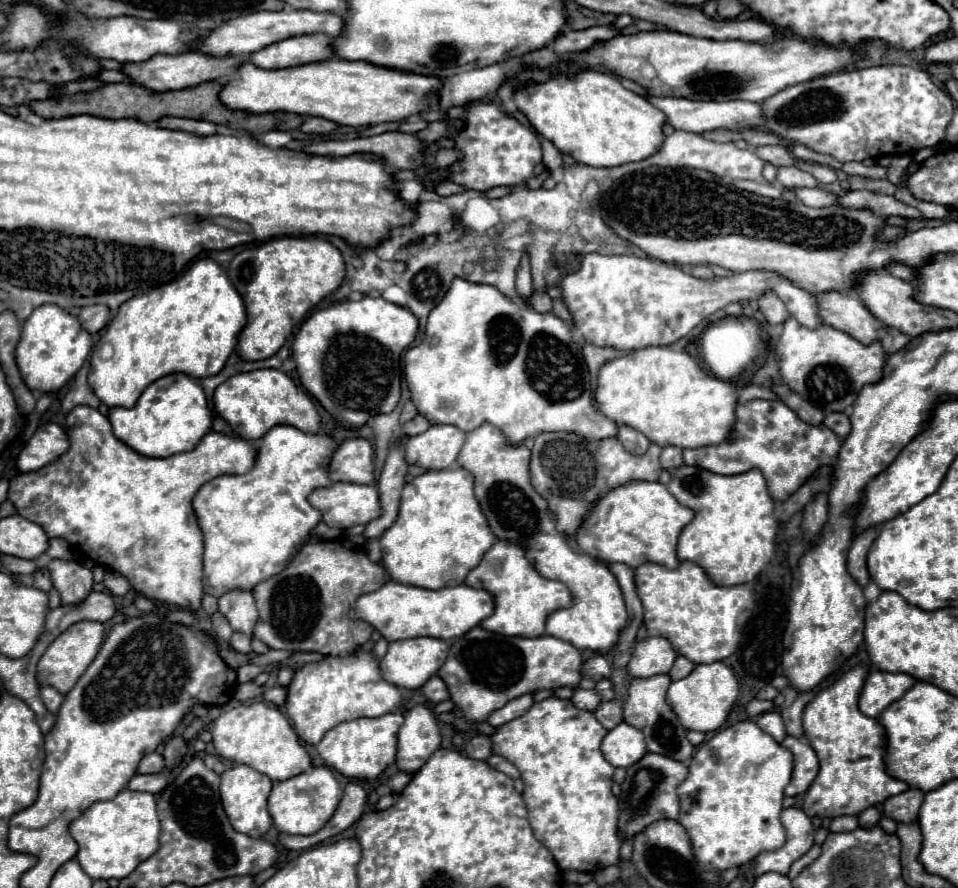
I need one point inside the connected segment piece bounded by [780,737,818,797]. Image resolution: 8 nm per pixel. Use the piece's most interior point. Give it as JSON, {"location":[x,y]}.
{"location":[805,761]}

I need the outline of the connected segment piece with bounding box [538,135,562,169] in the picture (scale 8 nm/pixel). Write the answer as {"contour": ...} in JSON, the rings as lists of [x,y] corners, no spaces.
{"contour":[[[538,135],[538,137],[542,141],[542,151],[544,151],[544,157],[542,157],[544,169],[560,169],[562,167],[562,153],[548,139],[544,139],[542,135]]]}

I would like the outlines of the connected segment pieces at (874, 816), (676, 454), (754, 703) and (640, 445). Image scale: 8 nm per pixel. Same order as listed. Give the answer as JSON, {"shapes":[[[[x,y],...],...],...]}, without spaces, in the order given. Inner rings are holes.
{"shapes":[[[[870,807],[870,809],[864,809],[860,815],[858,815],[858,821],[860,821],[860,827],[874,827],[878,823],[878,813],[880,809],[876,807]]],[[[664,447],[660,455],[660,463],[664,469],[676,469],[682,465],[682,449],[680,447]]],[[[753,699],[747,706],[746,712],[750,716],[757,716],[762,712],[770,711],[774,708],[773,701],[768,703],[766,700]]],[[[628,425],[618,427],[618,439],[630,453],[636,453],[636,455],[646,453],[646,449],[650,445],[650,441],[642,433],[638,433],[636,429],[630,429]]]]}

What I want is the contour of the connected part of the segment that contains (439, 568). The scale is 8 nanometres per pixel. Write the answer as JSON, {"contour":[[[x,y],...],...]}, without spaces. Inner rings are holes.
{"contour":[[[462,467],[454,469],[442,469],[442,471],[426,471],[418,477],[414,477],[410,483],[402,489],[402,501],[400,501],[400,513],[398,519],[386,533],[380,537],[382,545],[382,561],[386,571],[394,581],[416,585],[424,589],[442,589],[464,583],[464,577],[470,569],[474,569],[484,553],[494,545],[496,537],[490,533],[490,525],[486,521],[486,515],[482,513],[478,499],[474,495],[474,477],[470,471]]]}

